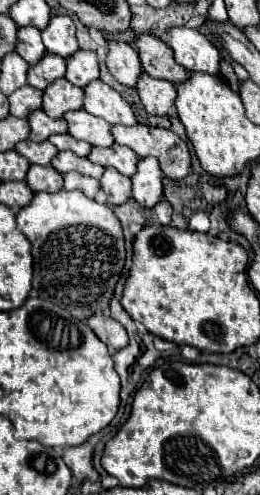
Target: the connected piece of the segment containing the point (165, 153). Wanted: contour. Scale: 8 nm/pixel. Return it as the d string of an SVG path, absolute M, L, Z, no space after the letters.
M140 122L134 126L112 126L110 130L116 144L130 146L140 158L154 156L166 178L182 180L190 172L188 146L174 132Z

